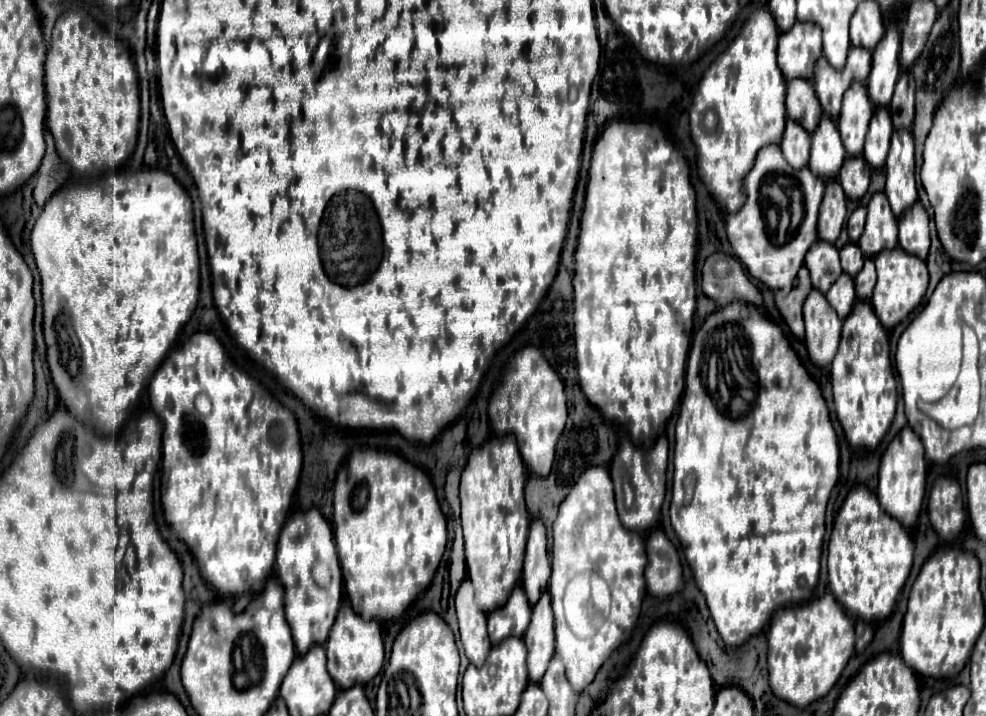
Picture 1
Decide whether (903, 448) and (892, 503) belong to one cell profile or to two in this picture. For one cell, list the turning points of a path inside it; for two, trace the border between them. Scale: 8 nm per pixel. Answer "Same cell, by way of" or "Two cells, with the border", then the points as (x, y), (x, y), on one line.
Same cell, by way of (904, 476)

